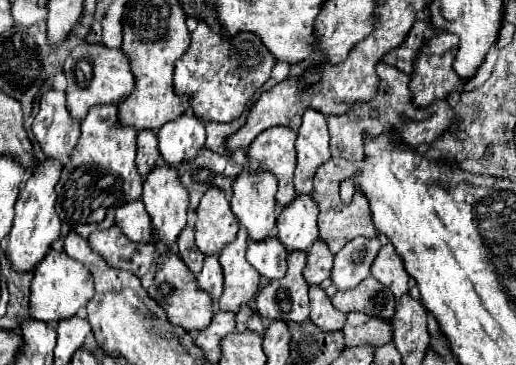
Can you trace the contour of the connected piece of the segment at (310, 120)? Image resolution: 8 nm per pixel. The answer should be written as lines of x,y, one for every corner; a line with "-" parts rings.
305,110
303,124
297,132
295,150
297,150
297,168
293,178
295,190
297,194
311,194
317,166
331,158
327,120
321,112

